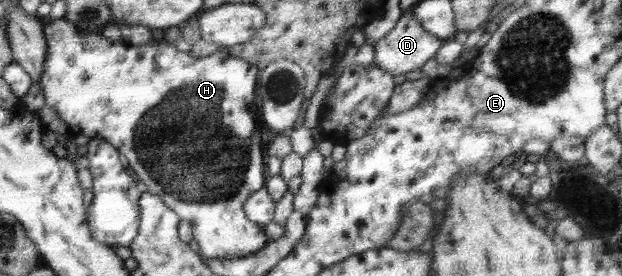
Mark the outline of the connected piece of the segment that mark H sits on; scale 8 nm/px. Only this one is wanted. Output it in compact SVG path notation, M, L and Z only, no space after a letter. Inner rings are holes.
M65 17L45 19L43 20L43 28L47 49L43 73L40 79L40 86L45 96L45 104L48 104L48 106L51 106L56 110L56 114L64 120L74 137L84 135L88 136L90 139L101 138L102 140L109 141L110 144L114 145L114 148L119 148L124 159L126 159L126 162L137 172L138 179L146 184L147 190L156 196L162 197L162 200L165 200L165 203L169 205L171 209L174 209L178 213L178 216L181 216L182 220L188 220L188 222L190 222L194 235L193 244L204 256L207 256L207 258L242 258L243 256L253 255L255 252L261 251L263 249L262 244L264 244L264 246L268 244L268 238L266 238L266 234L264 234L264 230L262 230L263 226L251 221L248 217L248 213L245 211L245 203L248 202L249 196L252 196L256 191L260 191L261 188L265 186L267 180L264 172L264 160L262 160L262 140L260 140L260 138L252 138L252 136L256 136L256 132L252 132L252 128L254 128L254 114L256 114L256 108L254 108L254 88L256 88L256 76L258 76L258 70L256 70L257 66L250 64L249 61L246 61L241 57L232 56L226 48L220 48L218 51L213 52L208 56L204 56L204 58L198 58L190 52L182 52L181 50L178 50L174 44L166 42L165 40L162 40L161 42L156 42L154 40L152 43L138 46L126 42L119 43L118 40L110 40L103 37L101 34L82 33L78 30L77 25L70 23Z

